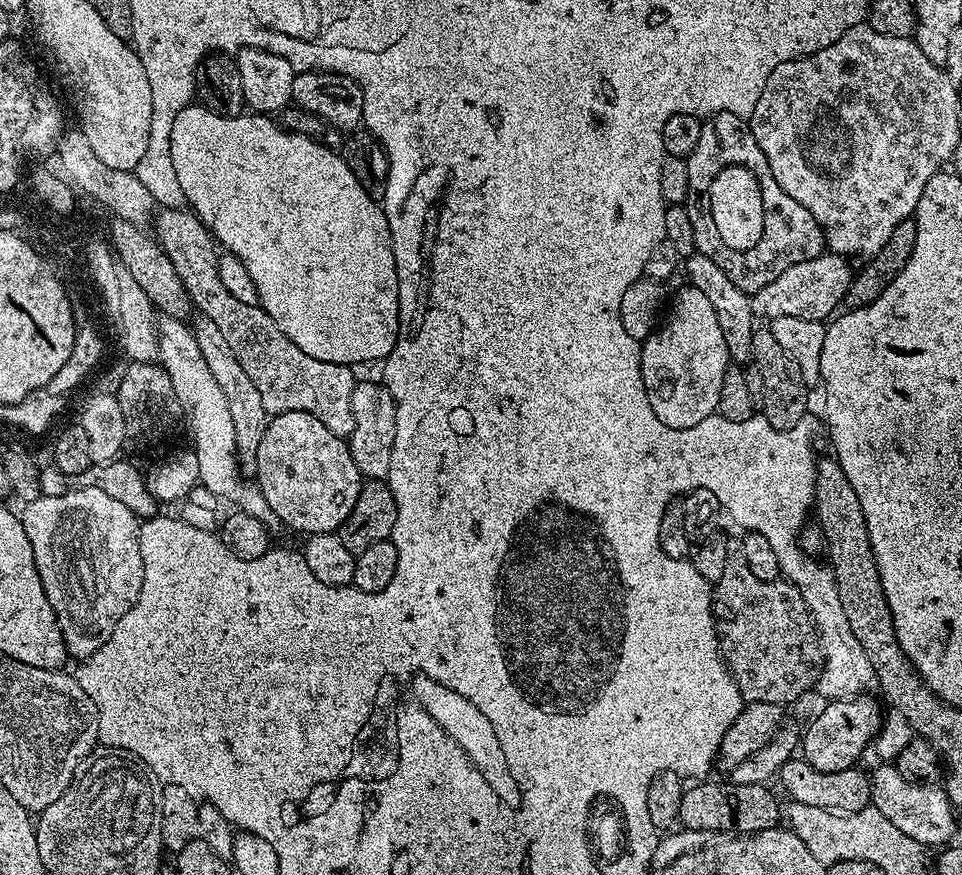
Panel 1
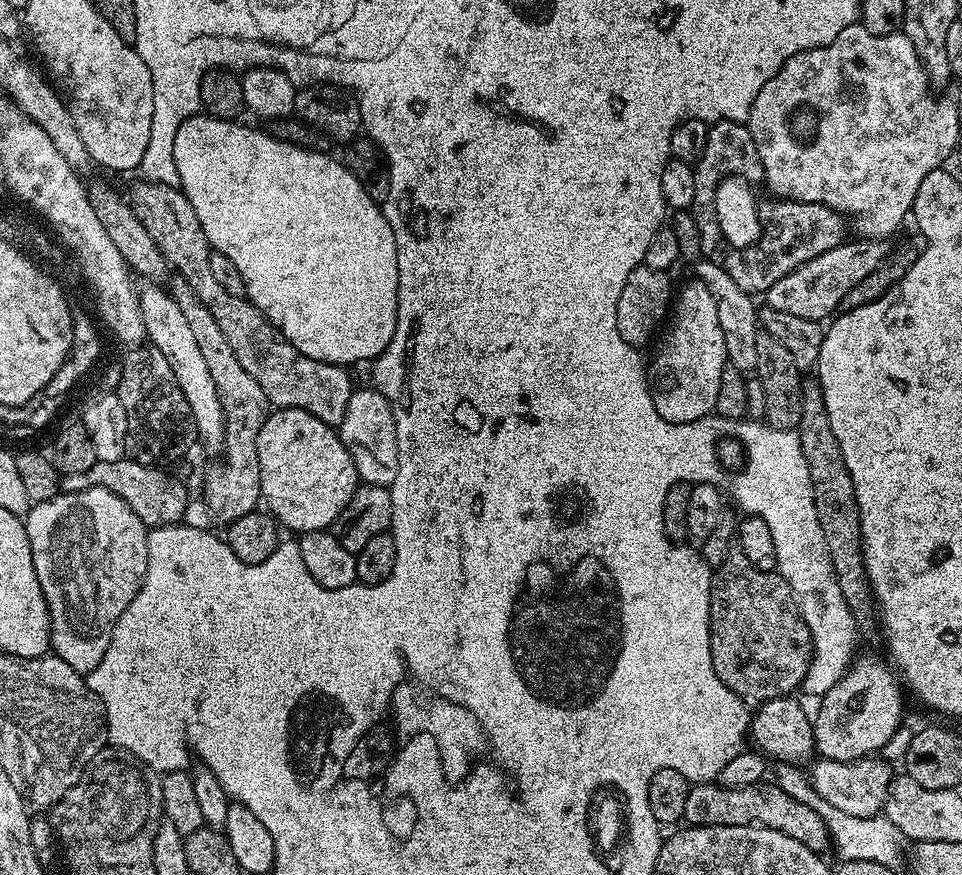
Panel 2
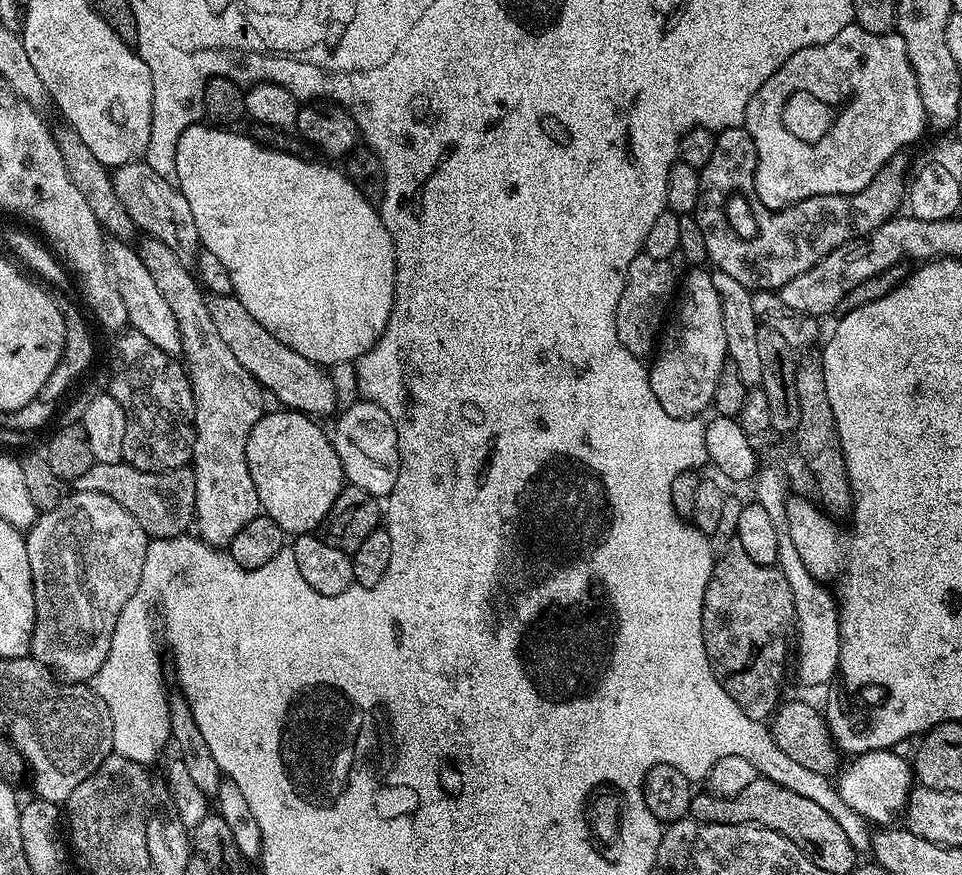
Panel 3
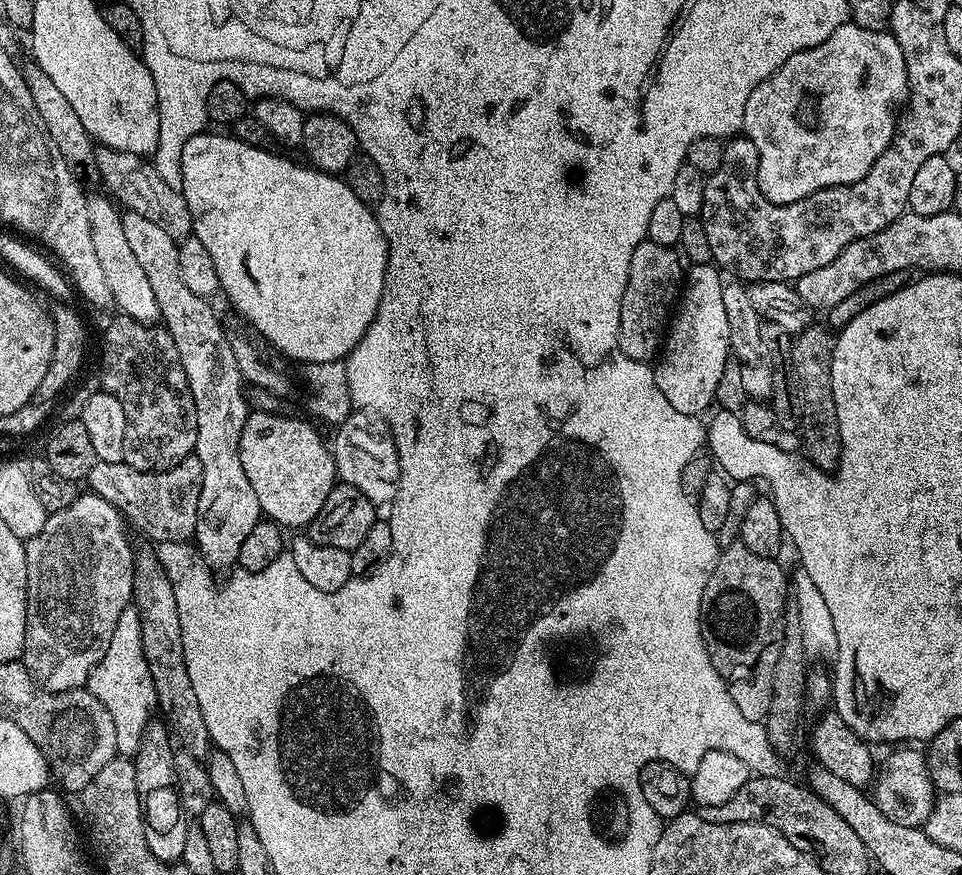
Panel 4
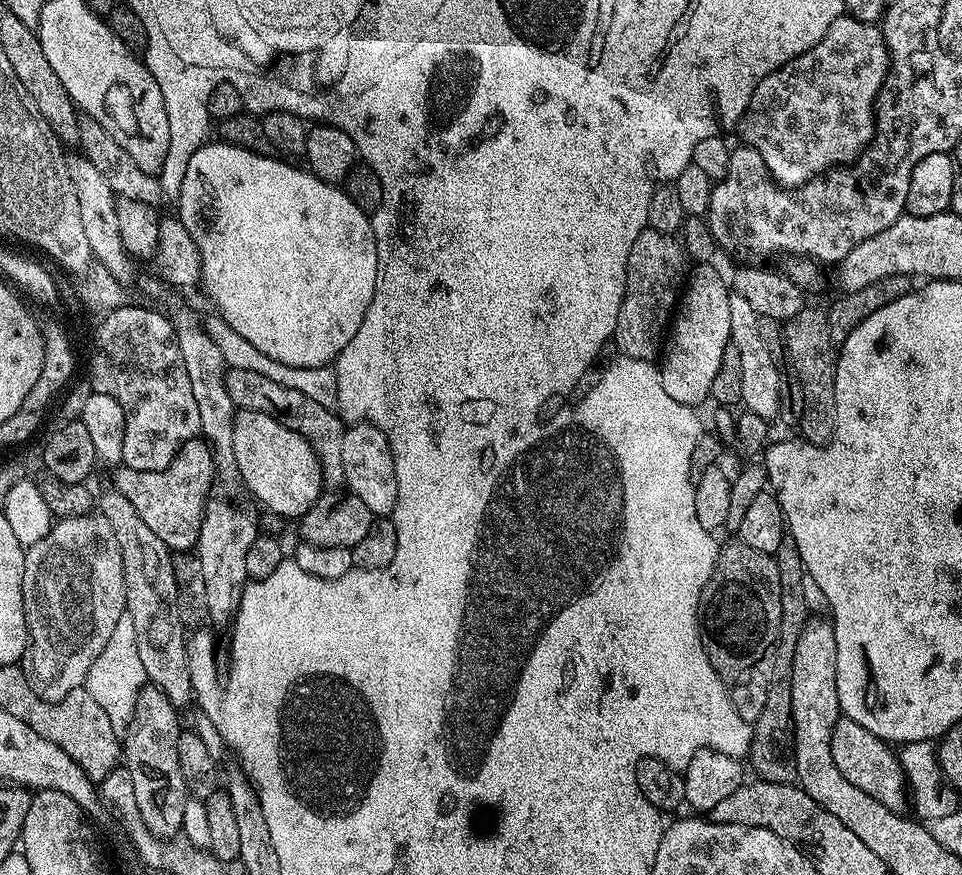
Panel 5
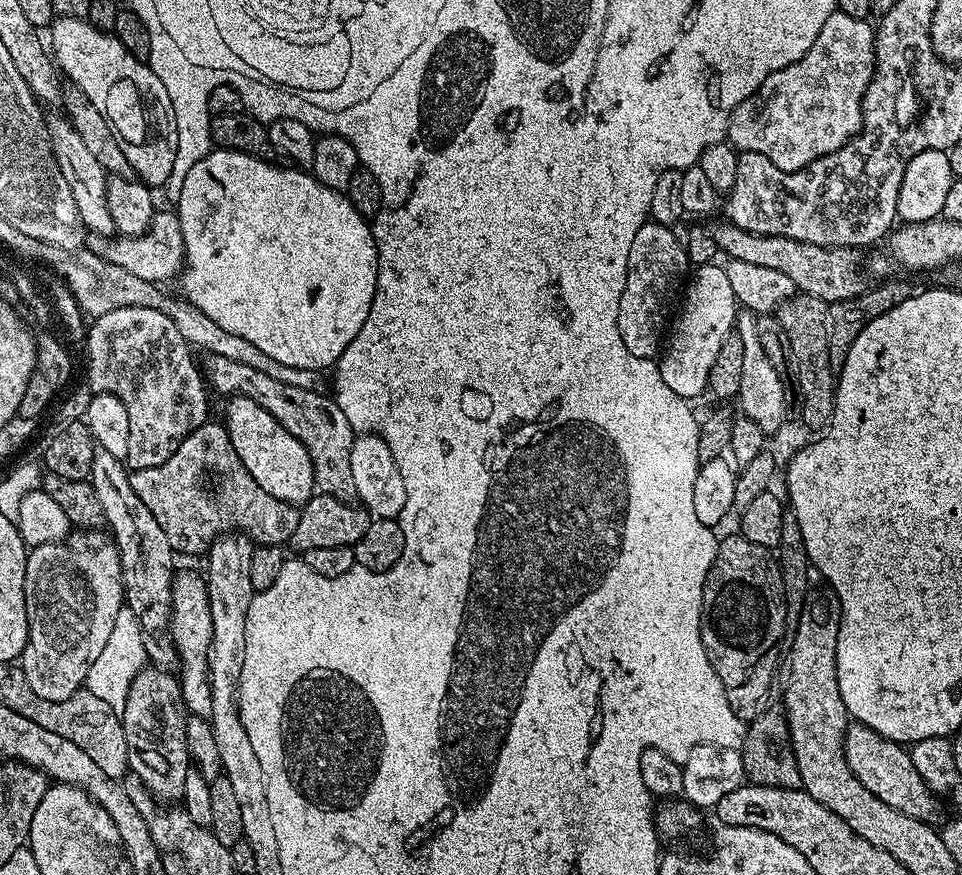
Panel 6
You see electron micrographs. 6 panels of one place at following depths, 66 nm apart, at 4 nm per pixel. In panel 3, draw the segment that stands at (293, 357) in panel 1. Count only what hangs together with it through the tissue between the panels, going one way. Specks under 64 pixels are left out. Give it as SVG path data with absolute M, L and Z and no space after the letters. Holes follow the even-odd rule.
M143 162L120 164L111 173L114 194L118 194L118 202L126 206L126 214L135 222L137 229L147 236L160 240L182 262L188 262L201 251L198 238L198 225L194 222L194 214L190 211L190 202L180 193L179 187L166 178L158 178L156 170ZM234 294L209 295L207 301L210 318L214 318L214 327L218 329L219 336L225 340L226 346L230 346L234 358L242 362L242 366L259 382L265 393L270 394L271 399L273 396L284 403L281 405L285 409L302 412L313 418L331 417L337 411L336 384L324 373L327 371L321 365L302 358L302 354L290 350L290 346L280 344L278 338L274 338L274 334L270 334L266 326L258 323Z

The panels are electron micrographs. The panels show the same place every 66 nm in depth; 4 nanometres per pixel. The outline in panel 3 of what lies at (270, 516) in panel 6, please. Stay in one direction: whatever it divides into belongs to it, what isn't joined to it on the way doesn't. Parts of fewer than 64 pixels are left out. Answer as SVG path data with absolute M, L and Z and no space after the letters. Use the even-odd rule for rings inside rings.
M124 461L92 464L90 470L72 482L78 492L102 493L112 497L123 509L128 509L149 539L185 535L196 515L197 491L191 467L172 471L150 472L138 470Z

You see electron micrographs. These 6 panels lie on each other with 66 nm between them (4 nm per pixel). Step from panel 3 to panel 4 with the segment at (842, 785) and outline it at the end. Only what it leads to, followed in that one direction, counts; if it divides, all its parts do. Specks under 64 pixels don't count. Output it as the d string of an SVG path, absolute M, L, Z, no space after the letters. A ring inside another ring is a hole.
M896 746L884 761L879 761L874 772L874 783L870 788L870 797L890 818L890 822L898 822L898 826L919 828L930 816L930 810L936 805L938 791L932 784L930 770L927 769L927 758L923 751L916 746Z

